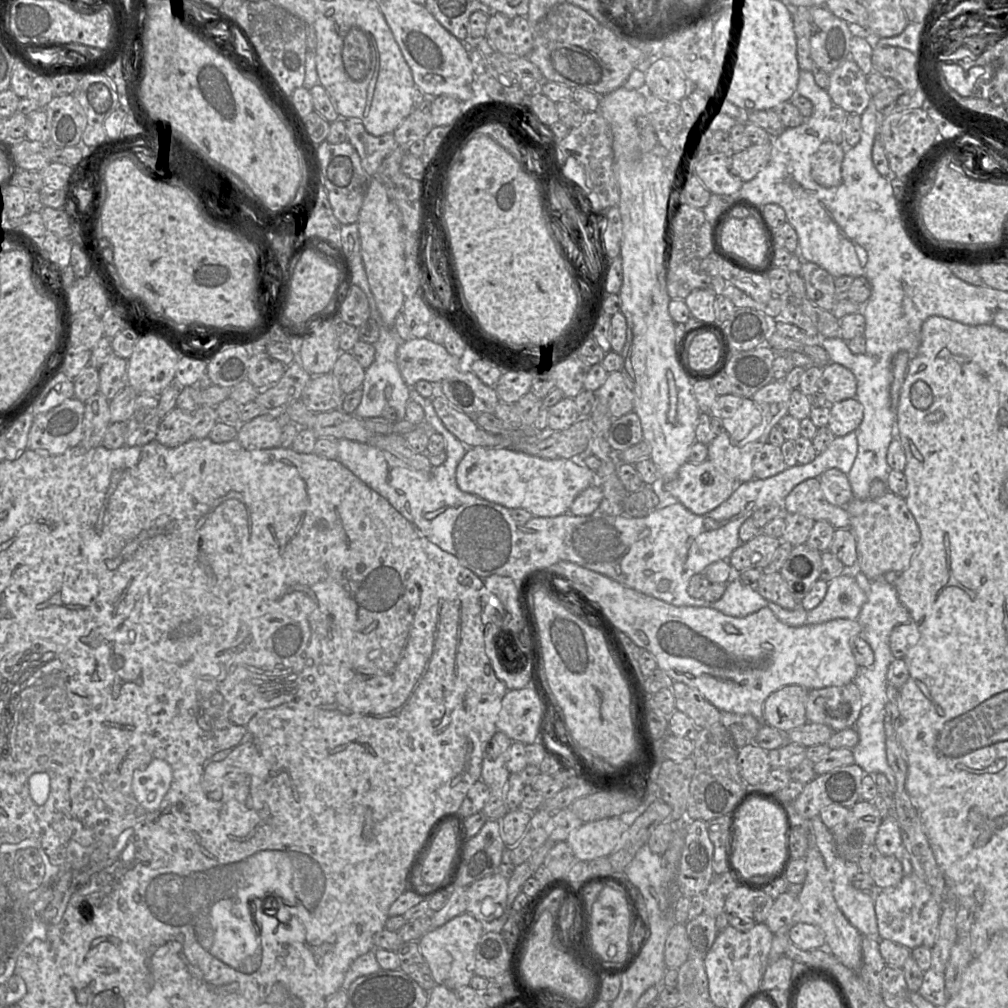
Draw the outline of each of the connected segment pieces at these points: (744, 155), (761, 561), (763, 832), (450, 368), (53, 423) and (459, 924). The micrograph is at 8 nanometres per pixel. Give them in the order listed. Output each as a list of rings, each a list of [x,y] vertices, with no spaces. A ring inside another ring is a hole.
[[[771,138],[764,144],[752,144],[742,151],[733,153],[730,171],[743,182],[747,182],[768,165],[771,152]]]
[[[759,533],[737,547],[727,559],[735,572],[765,569],[772,561],[782,540]]]
[[[760,798],[748,800],[734,817],[733,865],[750,878],[772,875],[782,871],[789,857],[790,835],[788,819],[782,808]]]
[[[427,337],[412,338],[398,347],[397,365],[406,384],[413,388],[419,381],[440,384],[457,373],[466,359],[457,359],[443,346]]]
[[[69,398],[34,418],[27,449],[60,455],[80,445],[83,432],[84,402]]]
[[[469,913],[460,914],[418,940],[419,950],[438,985],[451,990],[468,986],[475,974],[475,949],[485,932],[485,924]]]

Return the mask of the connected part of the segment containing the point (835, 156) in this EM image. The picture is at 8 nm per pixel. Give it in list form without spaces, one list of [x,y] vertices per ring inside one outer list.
[[[823,142],[812,158],[812,177],[824,187],[838,186],[842,182],[842,162],[846,153],[846,146]]]

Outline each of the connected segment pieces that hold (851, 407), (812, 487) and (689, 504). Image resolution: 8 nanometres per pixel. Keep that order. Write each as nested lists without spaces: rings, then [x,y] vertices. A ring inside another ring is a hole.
[[[849,398],[830,406],[830,418],[827,428],[834,436],[845,436],[855,431],[864,416],[862,404],[856,398]]]
[[[818,478],[795,486],[783,501],[784,514],[800,514],[814,521],[826,521],[835,529],[850,528],[846,507],[828,500],[828,492]]]
[[[710,461],[685,463],[671,479],[661,480],[663,491],[686,509],[703,515],[727,500],[739,482],[721,473]]]

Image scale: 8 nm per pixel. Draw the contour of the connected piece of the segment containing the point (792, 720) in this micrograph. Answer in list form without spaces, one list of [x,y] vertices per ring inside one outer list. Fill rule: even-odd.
[[[787,685],[770,694],[763,704],[763,723],[783,733],[807,723],[807,691],[800,685]]]

